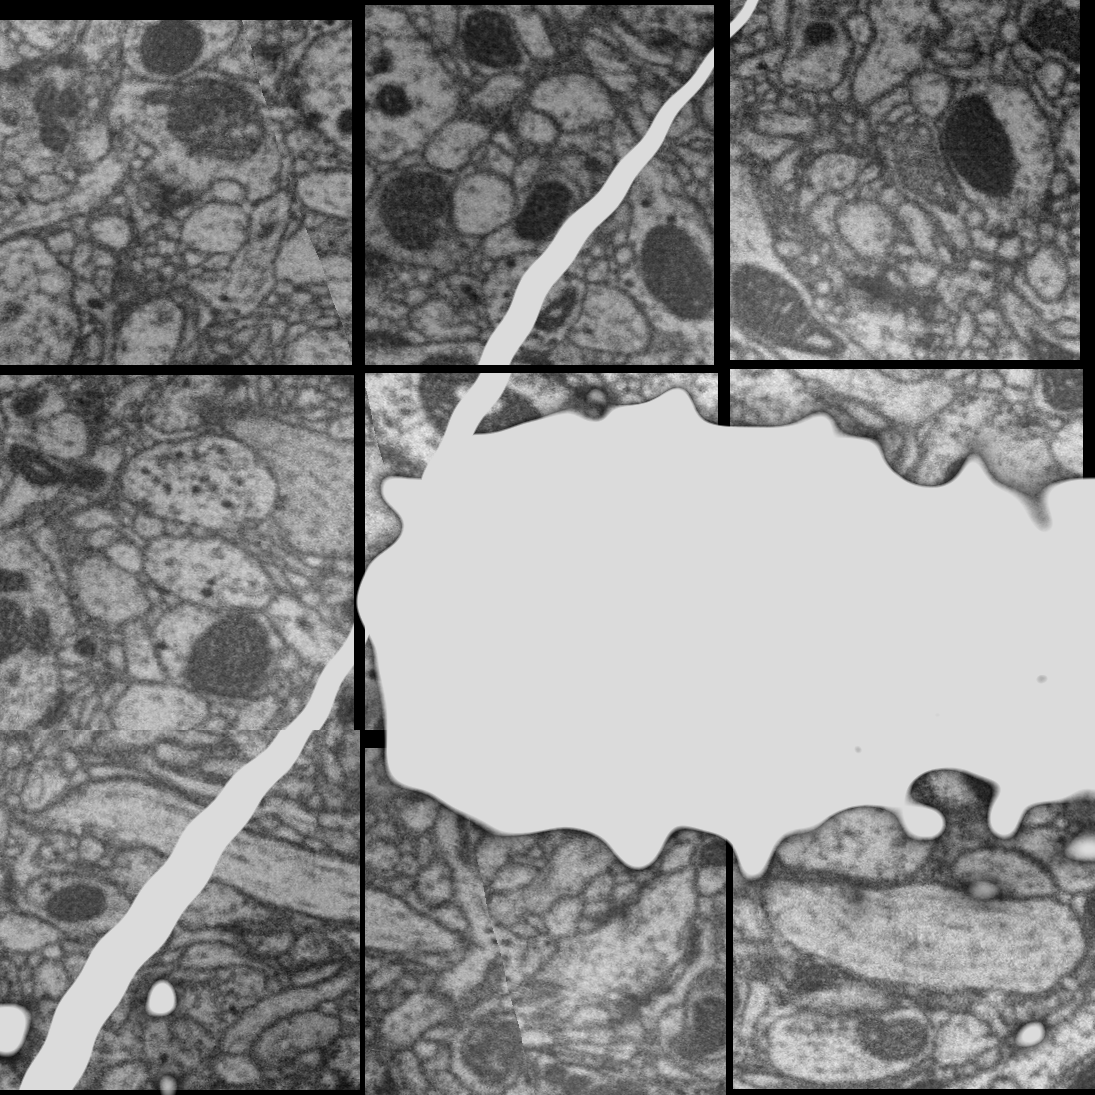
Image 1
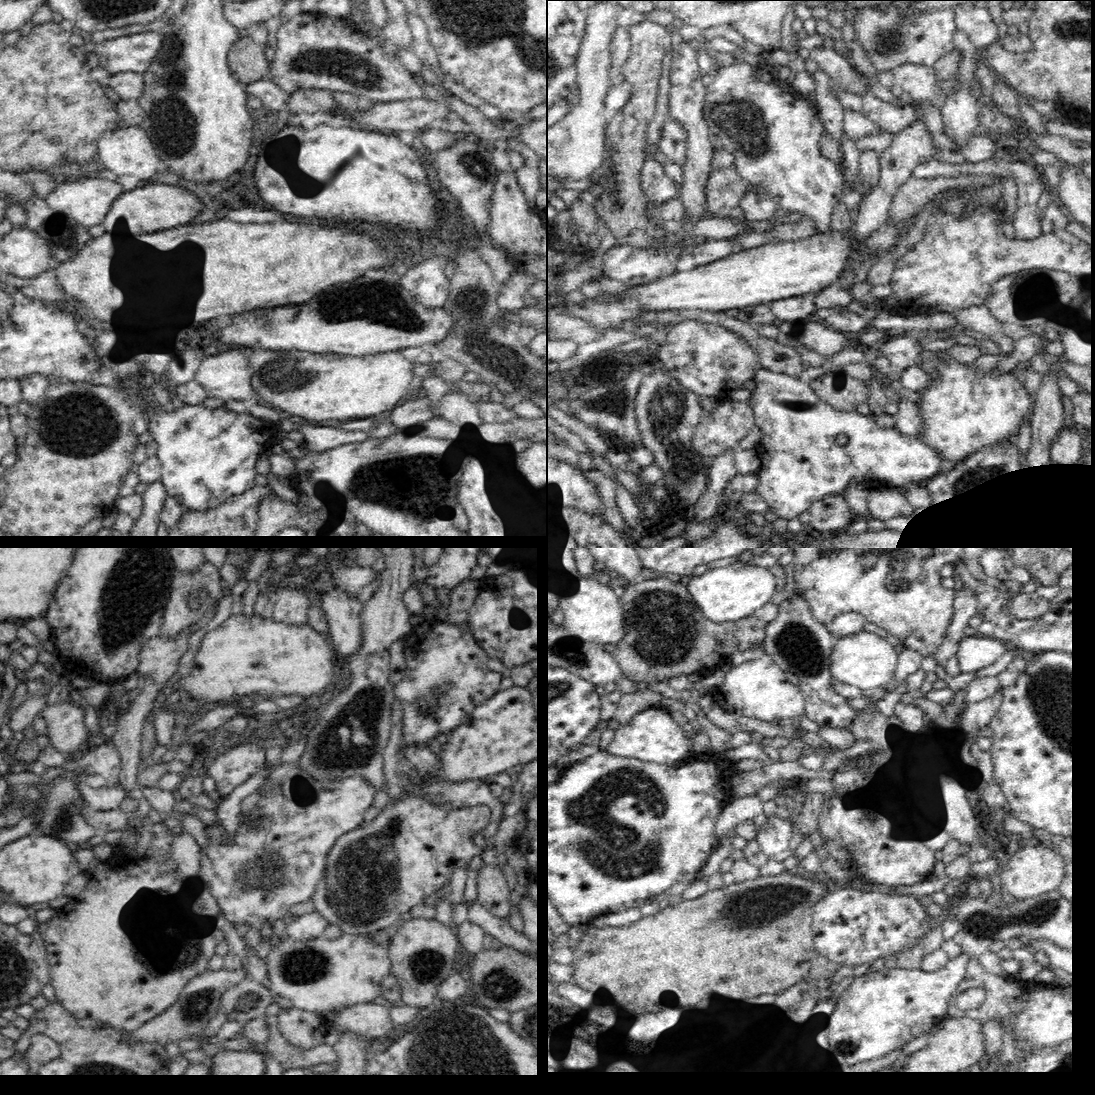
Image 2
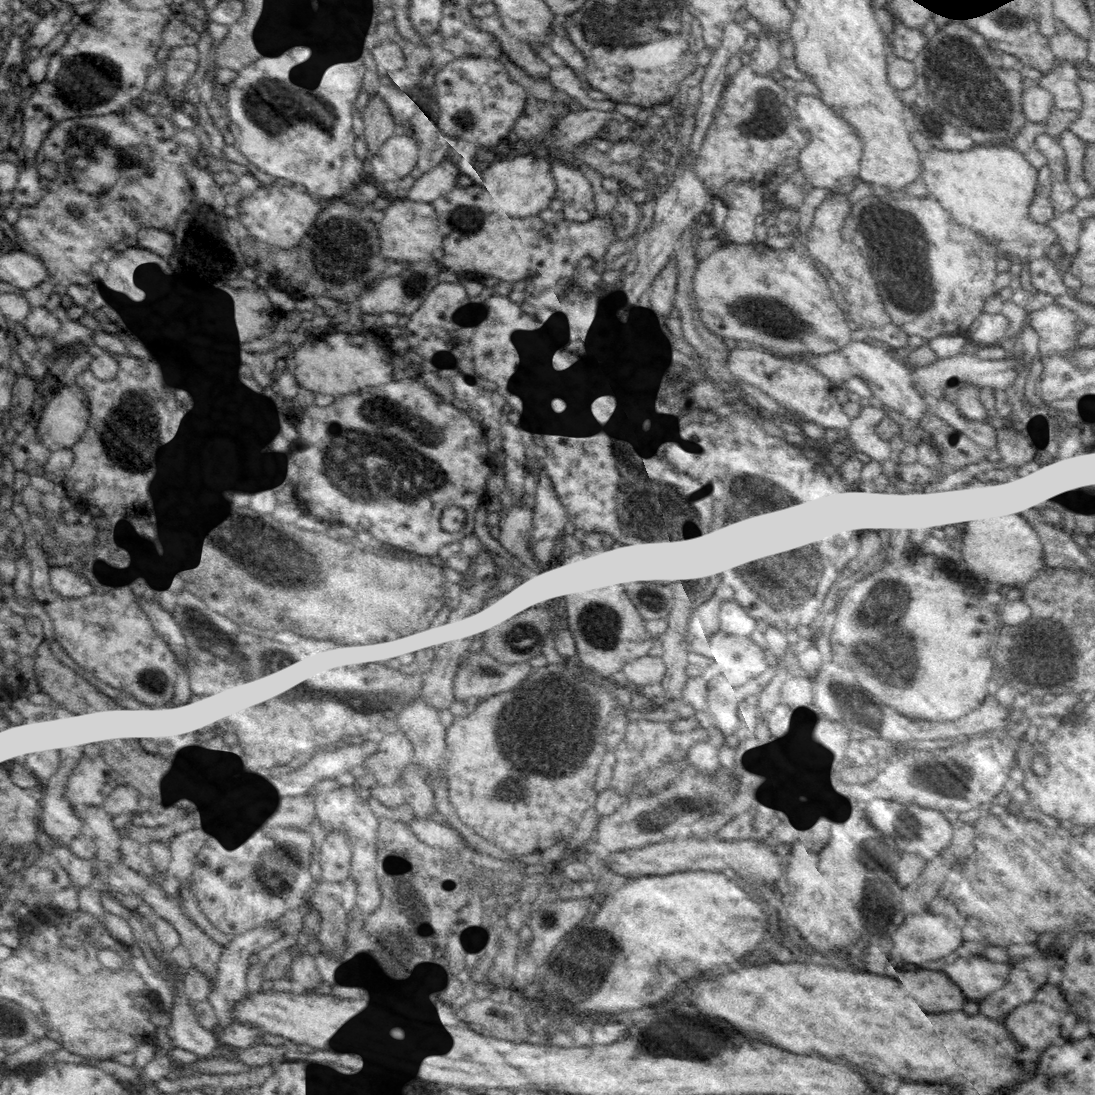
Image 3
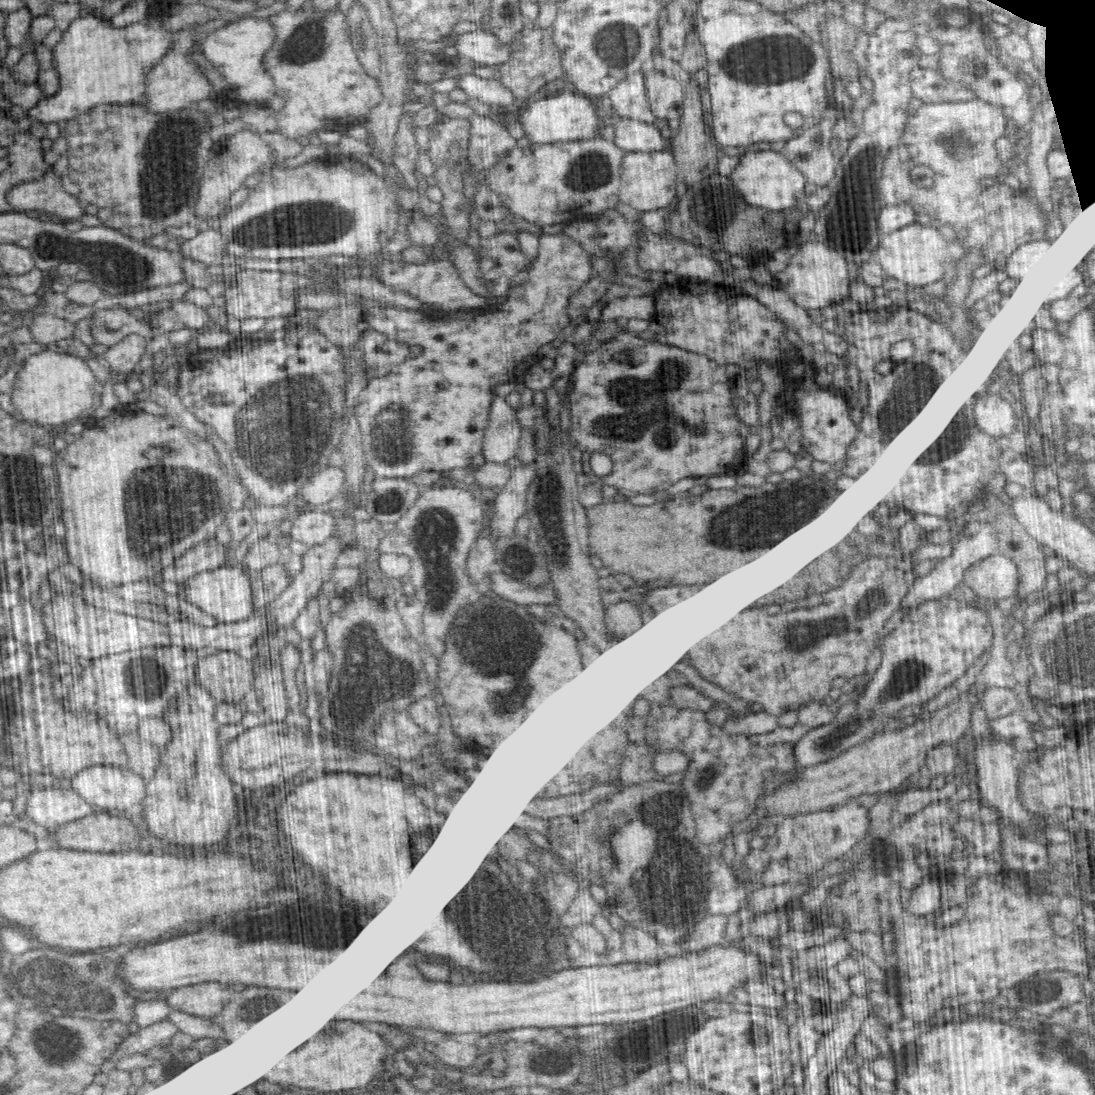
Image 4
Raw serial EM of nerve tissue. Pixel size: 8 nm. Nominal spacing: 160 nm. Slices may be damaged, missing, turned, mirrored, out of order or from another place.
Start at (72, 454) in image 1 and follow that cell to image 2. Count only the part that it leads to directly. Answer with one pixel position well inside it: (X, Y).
(1036, 869)

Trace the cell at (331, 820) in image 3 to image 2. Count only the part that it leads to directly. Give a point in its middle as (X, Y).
(659, 188)

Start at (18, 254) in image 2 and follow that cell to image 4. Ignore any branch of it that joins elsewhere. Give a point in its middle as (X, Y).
(2, 844)

